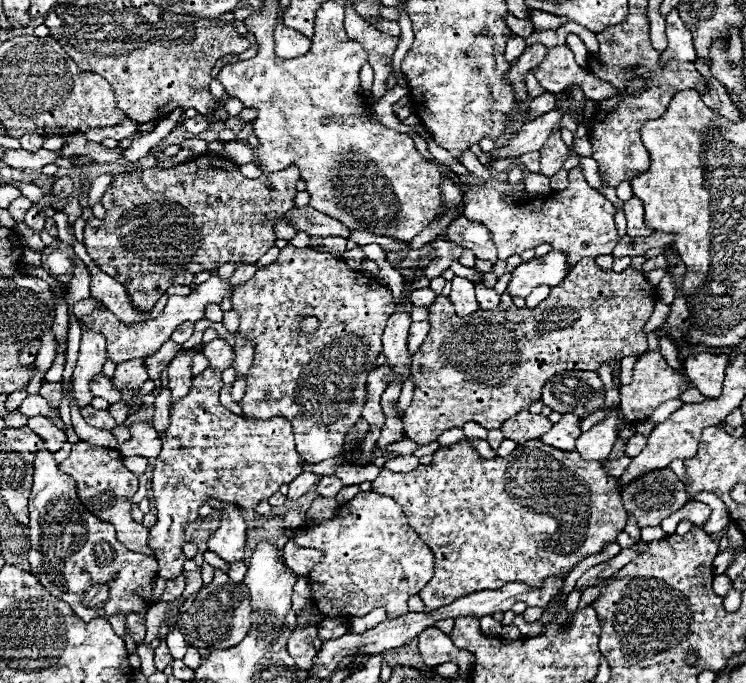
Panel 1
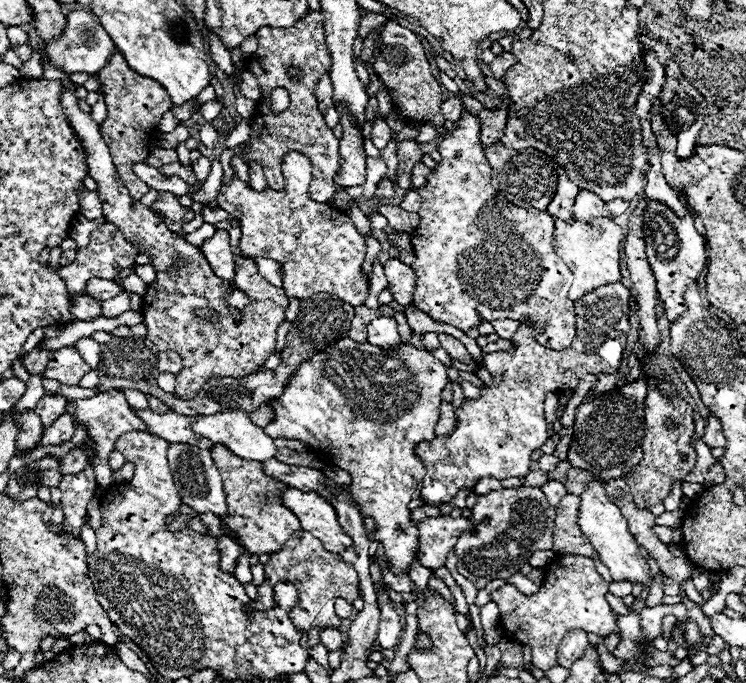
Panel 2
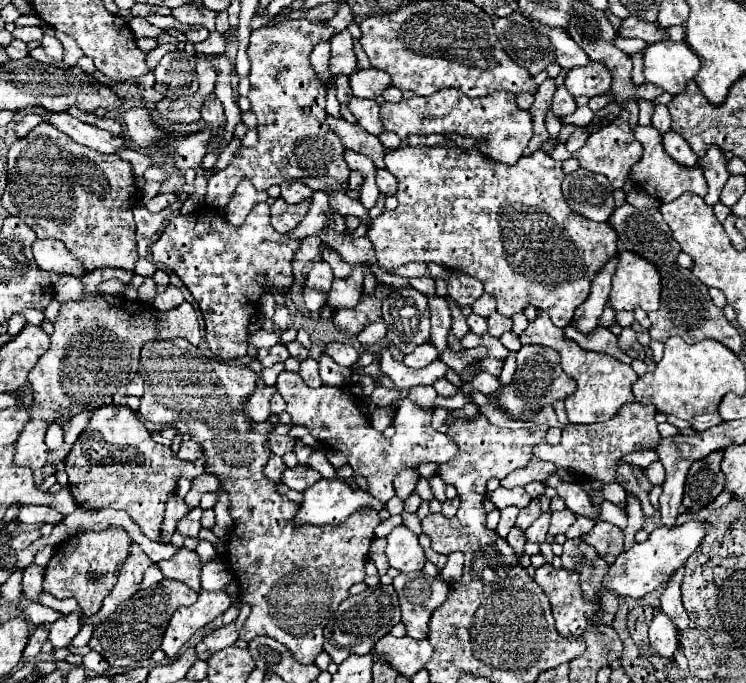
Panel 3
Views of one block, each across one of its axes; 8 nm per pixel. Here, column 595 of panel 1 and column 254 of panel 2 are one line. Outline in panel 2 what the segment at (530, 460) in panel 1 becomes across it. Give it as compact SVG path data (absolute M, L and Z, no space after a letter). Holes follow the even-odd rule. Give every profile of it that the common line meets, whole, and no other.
M218 444L210 450L214 466L218 468L222 476L222 488L226 494L226 506L228 512L226 516L220 516L222 530L226 536L234 538L242 548L246 548L250 554L274 554L278 552L284 542L300 530L298 518L292 514L290 508L282 504L282 494L288 488L284 482L266 476L264 474L264 464L260 462L250 462L234 456L230 448L224 444Z

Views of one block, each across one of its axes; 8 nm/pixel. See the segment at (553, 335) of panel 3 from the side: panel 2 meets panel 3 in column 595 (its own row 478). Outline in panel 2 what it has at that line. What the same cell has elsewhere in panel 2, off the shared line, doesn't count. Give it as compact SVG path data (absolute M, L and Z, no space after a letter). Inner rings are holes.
M348 336L316 354L310 362L302 364L286 384L286 392L272 402L274 422L264 432L270 438L302 440L310 444L312 452L336 468L352 476L350 490L360 500L362 514L376 522L374 540L384 548L384 562L394 574L408 574L418 548L418 528L410 520L408 502L420 486L426 468L416 456L416 444L434 440L434 426L440 416L440 392L448 384L448 368L432 354L414 346L400 344L398 348L380 348L368 342L358 344Z

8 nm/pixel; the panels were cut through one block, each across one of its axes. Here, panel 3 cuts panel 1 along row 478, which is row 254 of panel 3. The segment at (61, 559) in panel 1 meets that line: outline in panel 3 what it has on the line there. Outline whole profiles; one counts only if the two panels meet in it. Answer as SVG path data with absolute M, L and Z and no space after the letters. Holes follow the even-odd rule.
M52 238L36 240L32 244L32 252L34 252L34 260L36 260L38 268L42 268L46 272L70 274L70 276L78 276L78 278L82 278L86 274L82 262L78 258L74 258L60 240L52 240Z

